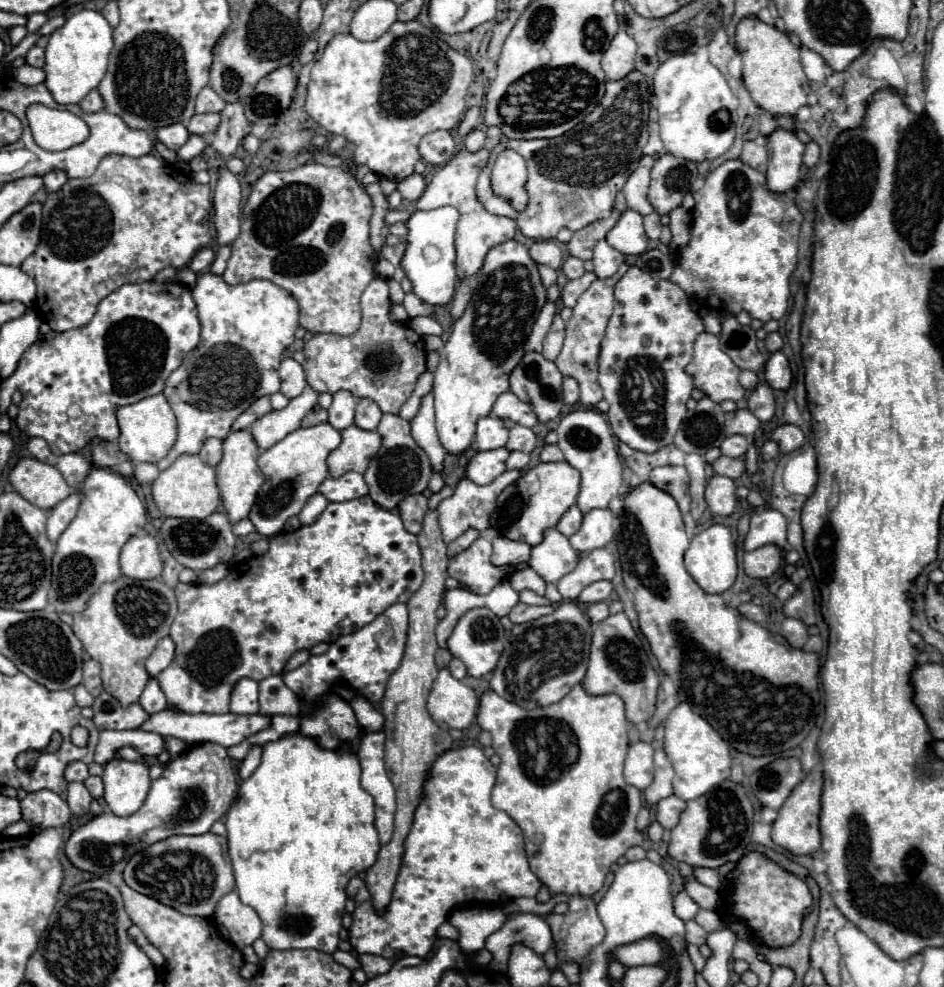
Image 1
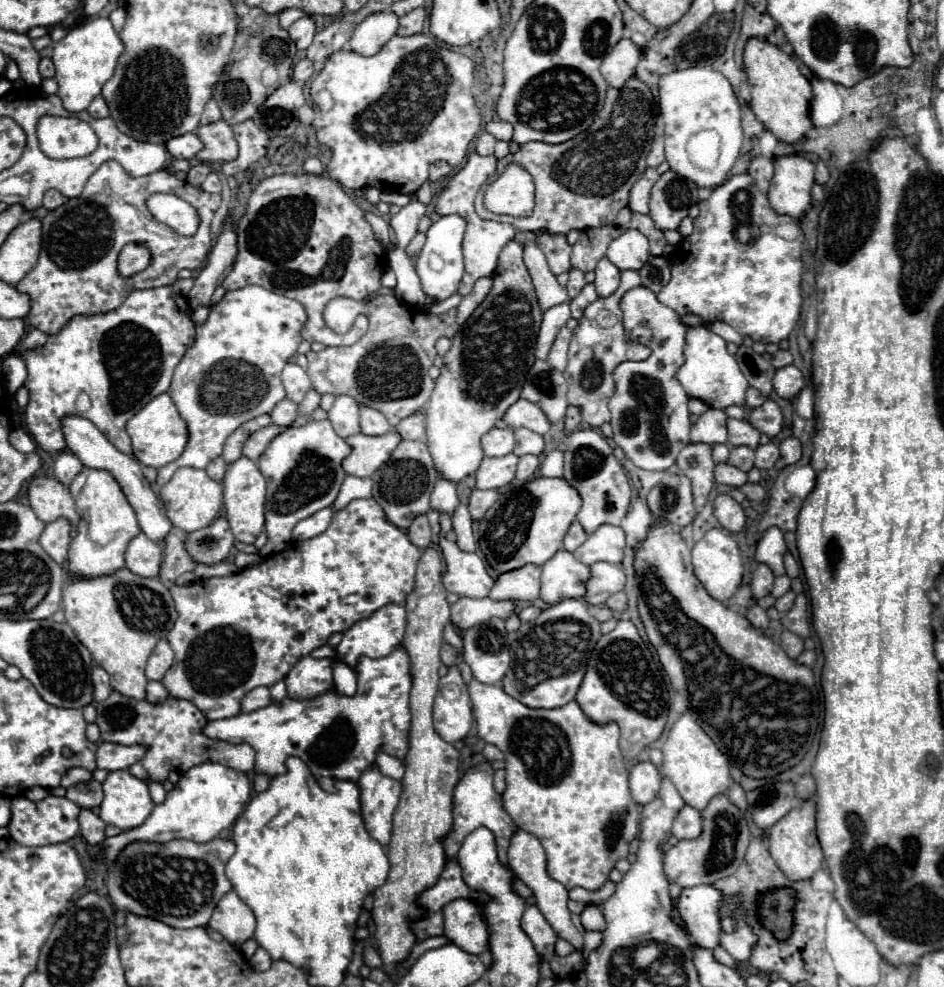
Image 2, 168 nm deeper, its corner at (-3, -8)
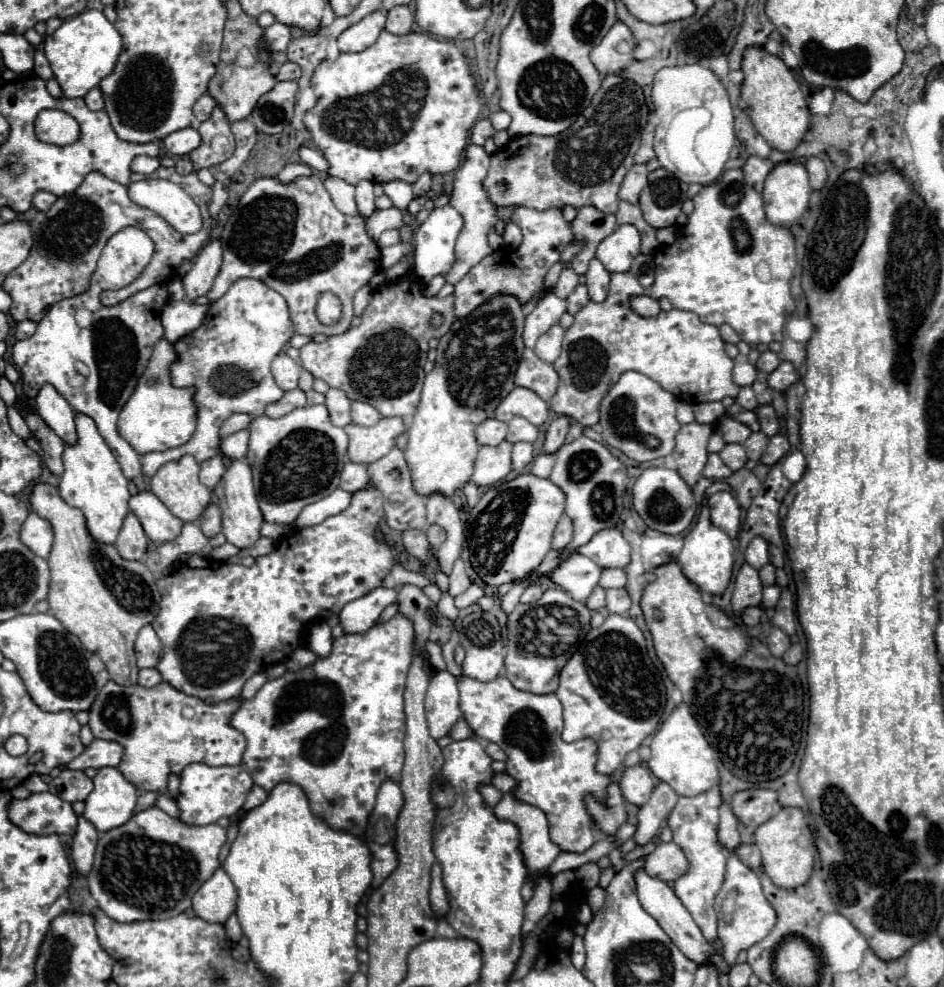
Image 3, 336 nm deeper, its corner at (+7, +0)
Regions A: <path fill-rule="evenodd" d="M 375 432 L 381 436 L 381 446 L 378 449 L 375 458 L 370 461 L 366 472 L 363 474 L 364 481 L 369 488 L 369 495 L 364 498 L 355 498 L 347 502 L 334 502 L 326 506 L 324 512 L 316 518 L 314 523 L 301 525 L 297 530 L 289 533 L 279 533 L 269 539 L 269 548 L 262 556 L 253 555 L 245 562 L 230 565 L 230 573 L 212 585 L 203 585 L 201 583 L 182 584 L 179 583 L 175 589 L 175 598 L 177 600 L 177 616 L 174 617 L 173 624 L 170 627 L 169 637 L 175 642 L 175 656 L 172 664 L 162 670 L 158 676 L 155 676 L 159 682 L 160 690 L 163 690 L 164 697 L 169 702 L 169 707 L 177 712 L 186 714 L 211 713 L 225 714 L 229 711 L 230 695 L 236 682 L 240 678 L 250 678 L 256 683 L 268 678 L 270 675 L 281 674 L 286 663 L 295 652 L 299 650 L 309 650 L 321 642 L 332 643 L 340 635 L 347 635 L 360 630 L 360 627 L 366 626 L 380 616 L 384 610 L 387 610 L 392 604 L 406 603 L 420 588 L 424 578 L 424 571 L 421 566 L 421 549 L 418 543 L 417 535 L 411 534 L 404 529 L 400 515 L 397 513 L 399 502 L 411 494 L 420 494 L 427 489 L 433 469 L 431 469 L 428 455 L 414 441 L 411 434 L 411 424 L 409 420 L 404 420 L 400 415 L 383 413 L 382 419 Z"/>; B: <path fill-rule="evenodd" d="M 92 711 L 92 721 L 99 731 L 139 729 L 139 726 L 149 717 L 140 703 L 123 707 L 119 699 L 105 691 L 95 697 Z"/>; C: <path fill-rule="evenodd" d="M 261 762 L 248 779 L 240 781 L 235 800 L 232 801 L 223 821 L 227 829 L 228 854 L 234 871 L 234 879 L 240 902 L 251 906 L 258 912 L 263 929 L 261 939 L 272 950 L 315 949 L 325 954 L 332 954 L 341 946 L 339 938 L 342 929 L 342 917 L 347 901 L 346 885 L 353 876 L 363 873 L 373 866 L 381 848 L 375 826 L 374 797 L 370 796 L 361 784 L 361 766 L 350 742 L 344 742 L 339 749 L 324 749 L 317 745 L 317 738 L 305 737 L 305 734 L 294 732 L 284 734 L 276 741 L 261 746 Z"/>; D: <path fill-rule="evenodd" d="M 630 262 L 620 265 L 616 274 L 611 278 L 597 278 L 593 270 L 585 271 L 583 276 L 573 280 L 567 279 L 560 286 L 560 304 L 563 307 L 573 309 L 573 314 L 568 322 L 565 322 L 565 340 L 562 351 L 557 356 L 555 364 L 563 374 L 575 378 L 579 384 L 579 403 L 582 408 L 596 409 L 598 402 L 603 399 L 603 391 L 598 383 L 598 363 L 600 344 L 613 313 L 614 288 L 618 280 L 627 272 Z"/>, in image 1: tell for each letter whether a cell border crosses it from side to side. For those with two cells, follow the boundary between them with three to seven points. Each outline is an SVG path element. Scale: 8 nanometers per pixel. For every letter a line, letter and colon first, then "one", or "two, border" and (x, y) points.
A: two, border (369, 495), (385, 509), (396, 511)
B: one
C: one
D: two, border (596, 277), (577, 298), (573, 309)

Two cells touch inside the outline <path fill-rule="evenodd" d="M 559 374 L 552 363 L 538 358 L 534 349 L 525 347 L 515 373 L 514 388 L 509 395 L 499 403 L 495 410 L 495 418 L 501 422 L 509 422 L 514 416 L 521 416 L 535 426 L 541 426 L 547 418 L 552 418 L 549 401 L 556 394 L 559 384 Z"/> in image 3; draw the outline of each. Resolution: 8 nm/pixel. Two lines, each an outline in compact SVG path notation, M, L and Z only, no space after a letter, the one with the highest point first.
M525 347L515 373L515 386L533 390L544 402L549 403L557 392L559 381L559 374L552 363L541 360L534 349Z
M514 386L494 413L501 422L509 422L514 416L521 416L535 426L541 426L547 418L552 418L549 403L544 402L533 390L521 386Z

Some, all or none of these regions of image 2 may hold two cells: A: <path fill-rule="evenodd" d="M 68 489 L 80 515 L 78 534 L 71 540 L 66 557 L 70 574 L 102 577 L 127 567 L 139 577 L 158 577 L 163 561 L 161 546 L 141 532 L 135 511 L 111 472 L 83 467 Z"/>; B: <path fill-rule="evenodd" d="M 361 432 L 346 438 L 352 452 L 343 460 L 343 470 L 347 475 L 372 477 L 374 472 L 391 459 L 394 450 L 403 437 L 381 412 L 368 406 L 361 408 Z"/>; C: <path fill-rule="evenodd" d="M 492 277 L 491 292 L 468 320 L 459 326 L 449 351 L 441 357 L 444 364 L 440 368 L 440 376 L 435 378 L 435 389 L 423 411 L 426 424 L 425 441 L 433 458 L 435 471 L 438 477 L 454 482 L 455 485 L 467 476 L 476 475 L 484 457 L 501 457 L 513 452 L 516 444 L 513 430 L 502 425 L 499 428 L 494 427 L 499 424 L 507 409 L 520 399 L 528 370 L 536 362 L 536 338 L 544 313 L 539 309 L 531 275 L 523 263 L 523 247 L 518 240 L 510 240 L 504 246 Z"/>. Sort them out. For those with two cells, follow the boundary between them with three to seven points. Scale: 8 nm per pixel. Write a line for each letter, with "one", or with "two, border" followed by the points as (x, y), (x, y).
A: two, border (140, 532), (126, 545), (123, 555), (125, 566)
B: two, border (392, 428), (379, 435), (363, 434)
C: two, border (493, 428), (480, 440), (485, 456)

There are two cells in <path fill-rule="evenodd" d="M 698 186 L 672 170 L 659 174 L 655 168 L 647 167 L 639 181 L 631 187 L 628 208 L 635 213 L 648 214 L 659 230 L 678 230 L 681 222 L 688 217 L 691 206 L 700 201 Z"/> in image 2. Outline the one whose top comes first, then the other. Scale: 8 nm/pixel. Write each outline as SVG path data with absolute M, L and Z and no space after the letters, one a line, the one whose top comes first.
M647 167L639 181L631 187L628 208L635 213L648 214L650 211L650 194L660 174L655 168Z
M672 170L660 174L650 194L648 215L659 230L678 230L681 222L688 217L691 206L700 201L698 186Z

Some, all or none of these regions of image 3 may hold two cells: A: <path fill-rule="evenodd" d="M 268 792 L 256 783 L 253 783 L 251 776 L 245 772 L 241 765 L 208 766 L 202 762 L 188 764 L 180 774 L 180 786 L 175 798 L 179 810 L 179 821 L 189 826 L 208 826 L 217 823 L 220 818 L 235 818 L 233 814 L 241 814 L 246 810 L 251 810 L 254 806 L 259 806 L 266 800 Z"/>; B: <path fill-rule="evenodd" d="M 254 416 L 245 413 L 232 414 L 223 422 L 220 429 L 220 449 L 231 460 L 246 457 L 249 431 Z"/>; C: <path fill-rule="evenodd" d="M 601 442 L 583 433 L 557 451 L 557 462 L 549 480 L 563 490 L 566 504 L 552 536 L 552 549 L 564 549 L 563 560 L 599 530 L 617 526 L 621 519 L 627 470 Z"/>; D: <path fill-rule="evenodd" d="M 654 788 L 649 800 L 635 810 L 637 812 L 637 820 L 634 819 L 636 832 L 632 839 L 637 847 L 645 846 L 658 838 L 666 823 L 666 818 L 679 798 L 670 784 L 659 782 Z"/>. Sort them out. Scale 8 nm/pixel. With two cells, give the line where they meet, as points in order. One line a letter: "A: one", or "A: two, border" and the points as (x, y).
A: two, border (253, 783), (241, 807), (242, 811)
B: two, border (247, 429), (243, 428), (234, 431), (220, 439)
C: two, border (564, 512), (571, 521), (573, 528), (572, 537), (564, 549)
D: one

